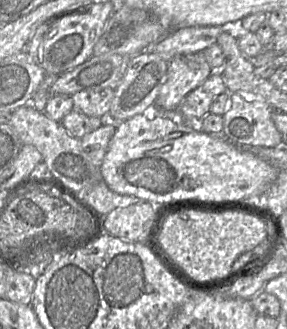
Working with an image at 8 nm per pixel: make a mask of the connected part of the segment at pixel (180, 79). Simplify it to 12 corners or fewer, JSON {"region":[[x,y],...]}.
{"region":[[202,52],[176,55],[155,105],[178,109],[213,71]]}

